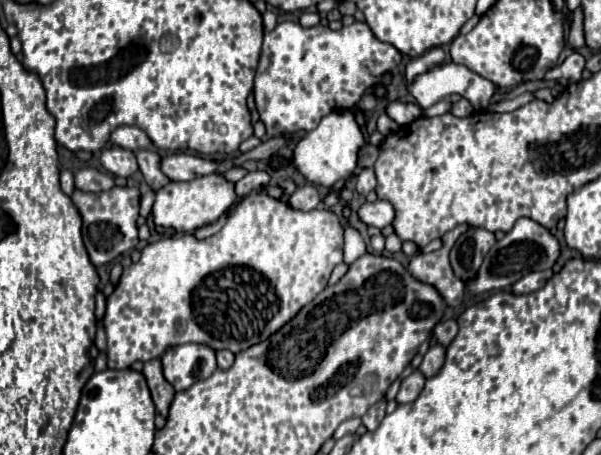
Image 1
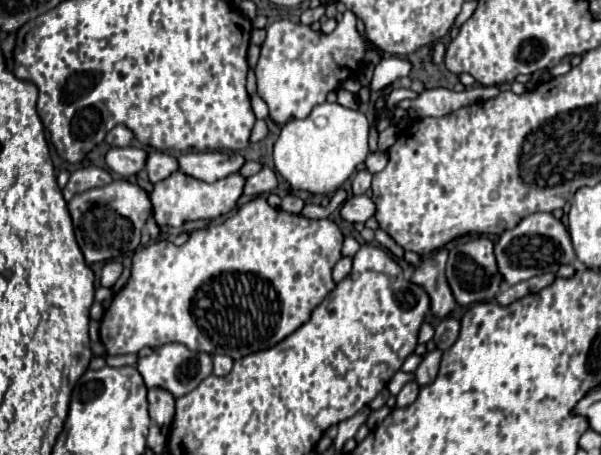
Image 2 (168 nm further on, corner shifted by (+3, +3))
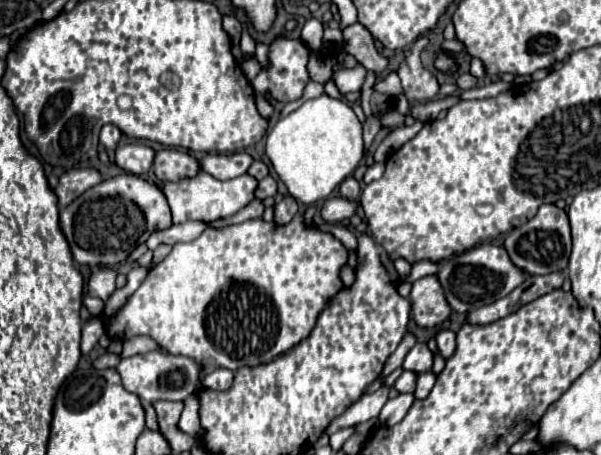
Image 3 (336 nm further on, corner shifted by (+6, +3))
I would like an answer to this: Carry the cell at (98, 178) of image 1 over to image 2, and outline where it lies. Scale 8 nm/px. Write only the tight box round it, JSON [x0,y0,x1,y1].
[64,167,112,199]

